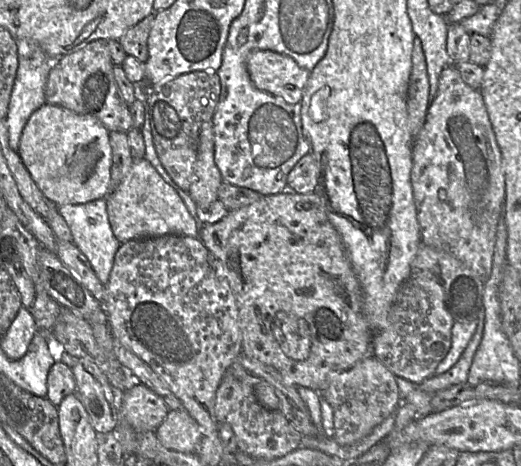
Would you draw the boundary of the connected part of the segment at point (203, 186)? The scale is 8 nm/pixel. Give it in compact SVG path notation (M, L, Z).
M210 120L201 128L194 177L188 193L197 206L208 206L218 200L218 189L222 182L214 161L213 121Z

